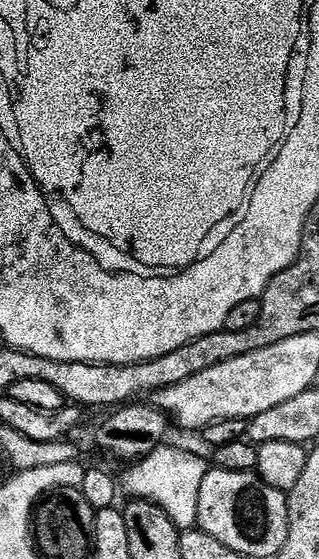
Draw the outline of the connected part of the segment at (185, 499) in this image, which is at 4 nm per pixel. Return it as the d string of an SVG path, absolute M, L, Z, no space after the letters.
M168 447L155 448L143 460L133 463L124 480L122 476L122 488L129 492L129 497L158 505L172 519L176 528L192 530L197 527L198 490L202 490L202 478L206 478L210 464L192 452Z

